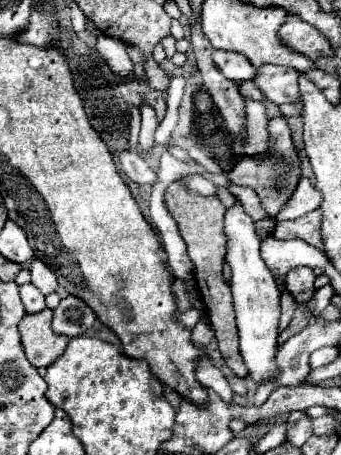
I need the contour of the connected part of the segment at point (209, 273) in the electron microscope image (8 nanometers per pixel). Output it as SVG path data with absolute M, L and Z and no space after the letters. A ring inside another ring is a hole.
M172 182L166 188L164 206L176 220L180 236L188 244L188 256L194 262L194 278L196 278L198 290L202 292L210 324L212 324L216 340L220 344L220 352L222 352L226 364L234 370L234 374L242 378L242 358L238 352L238 330L236 330L230 284L224 282L224 278L222 278L222 266L226 260L226 236L224 236L226 206L220 202L218 196L202 196L198 192L188 190L182 182Z

